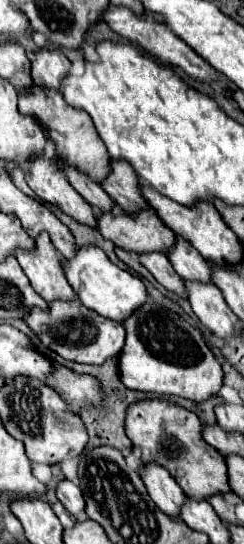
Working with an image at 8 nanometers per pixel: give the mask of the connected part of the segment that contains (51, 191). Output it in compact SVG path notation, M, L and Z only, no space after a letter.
M49 155L31 159L27 183L37 193L39 199L59 207L63 213L67 213L75 221L97 229L97 215L95 215L95 211L69 185L69 181L65 179L65 173L59 173L59 169L55 169L55 165L51 165Z

